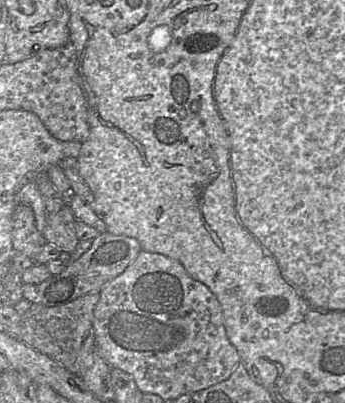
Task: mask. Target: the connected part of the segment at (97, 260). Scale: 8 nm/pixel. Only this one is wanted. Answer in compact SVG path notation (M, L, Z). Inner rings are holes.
M102 233L93 239L91 247L77 260L71 261L62 272L39 284L23 284L23 298L33 304L58 306L85 294L99 292L110 280L120 275L138 256L140 243L128 236Z

